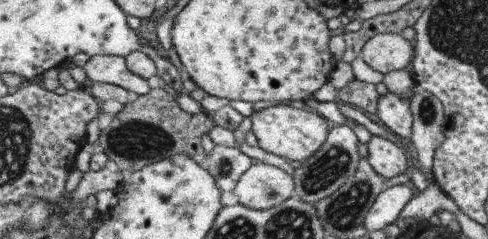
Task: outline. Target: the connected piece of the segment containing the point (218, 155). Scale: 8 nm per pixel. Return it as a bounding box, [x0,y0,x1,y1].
[208,145,252,192]

